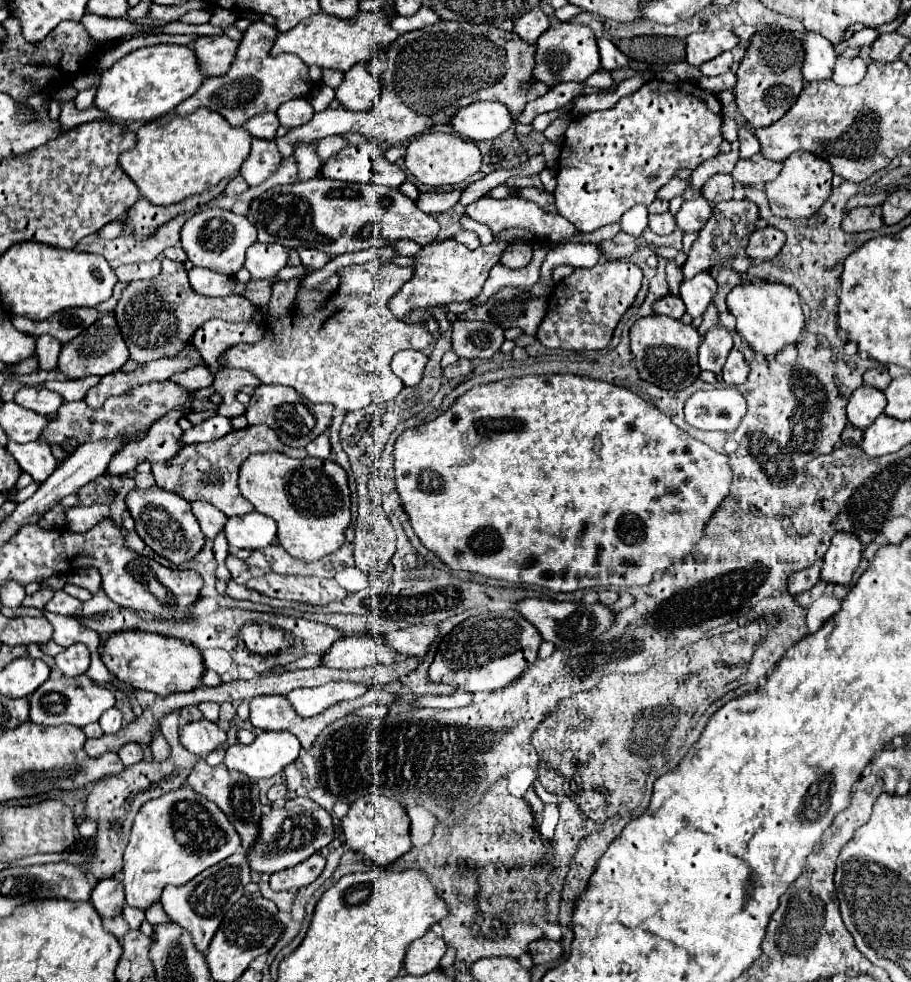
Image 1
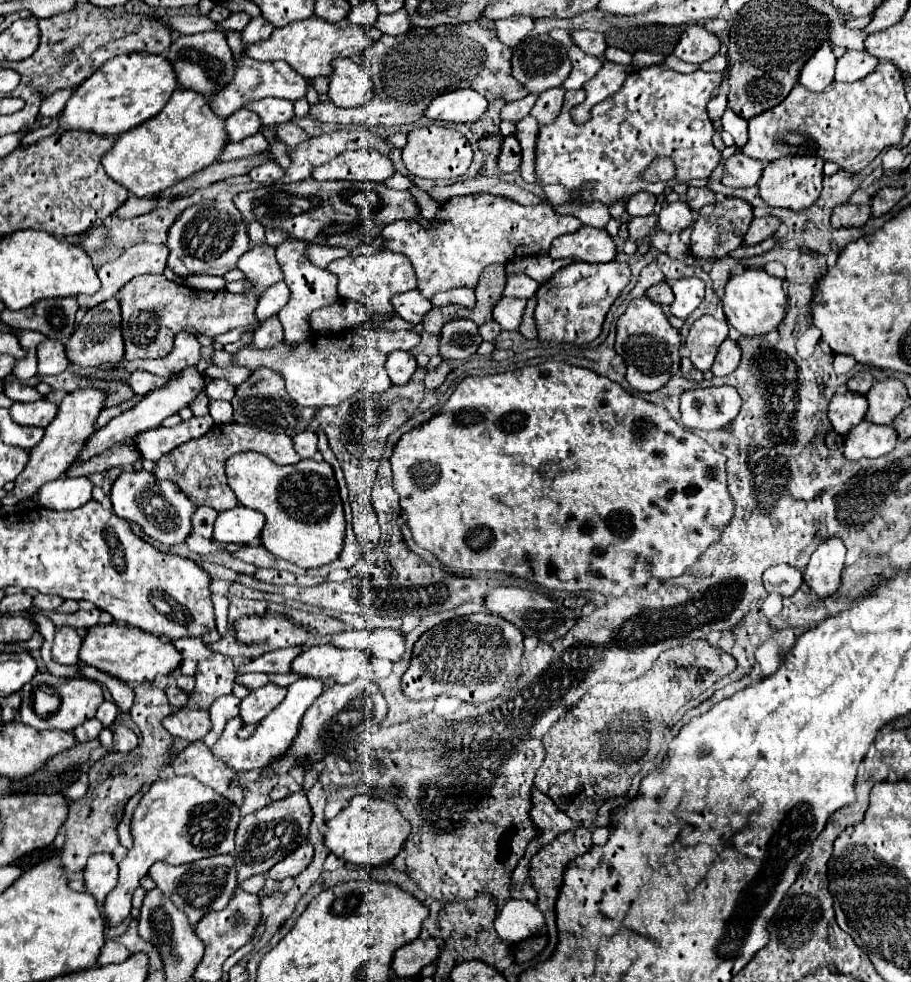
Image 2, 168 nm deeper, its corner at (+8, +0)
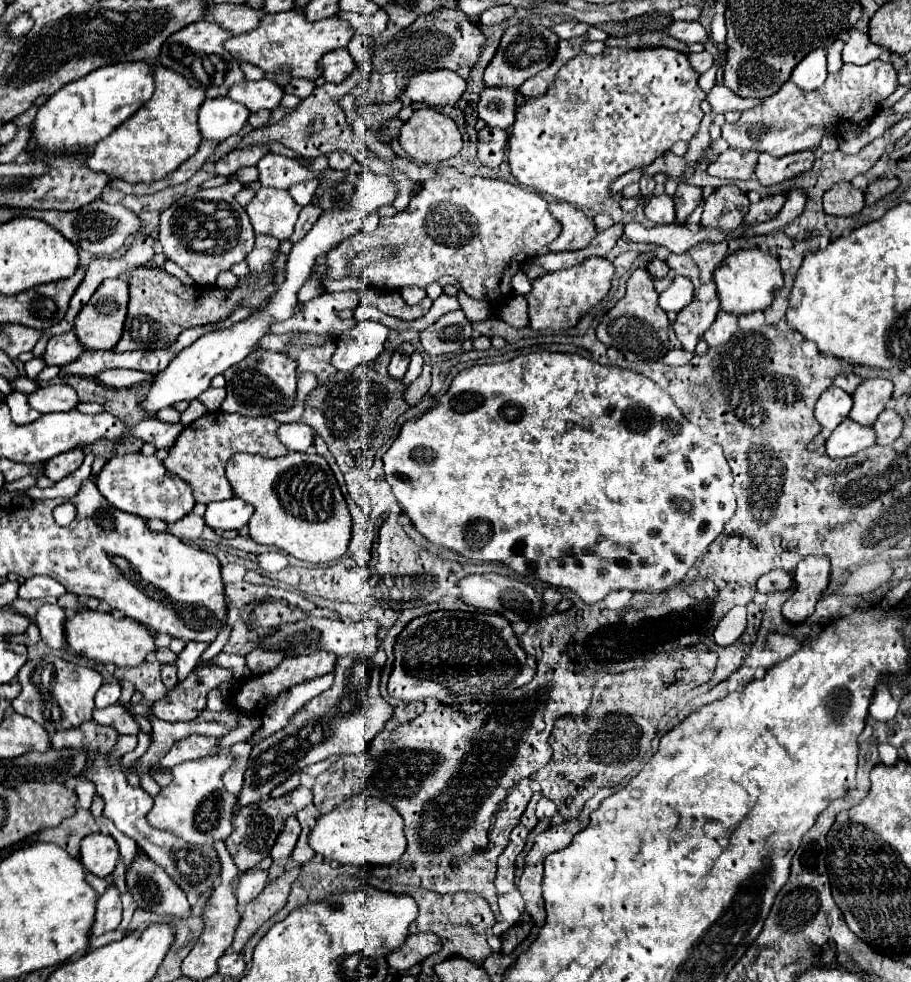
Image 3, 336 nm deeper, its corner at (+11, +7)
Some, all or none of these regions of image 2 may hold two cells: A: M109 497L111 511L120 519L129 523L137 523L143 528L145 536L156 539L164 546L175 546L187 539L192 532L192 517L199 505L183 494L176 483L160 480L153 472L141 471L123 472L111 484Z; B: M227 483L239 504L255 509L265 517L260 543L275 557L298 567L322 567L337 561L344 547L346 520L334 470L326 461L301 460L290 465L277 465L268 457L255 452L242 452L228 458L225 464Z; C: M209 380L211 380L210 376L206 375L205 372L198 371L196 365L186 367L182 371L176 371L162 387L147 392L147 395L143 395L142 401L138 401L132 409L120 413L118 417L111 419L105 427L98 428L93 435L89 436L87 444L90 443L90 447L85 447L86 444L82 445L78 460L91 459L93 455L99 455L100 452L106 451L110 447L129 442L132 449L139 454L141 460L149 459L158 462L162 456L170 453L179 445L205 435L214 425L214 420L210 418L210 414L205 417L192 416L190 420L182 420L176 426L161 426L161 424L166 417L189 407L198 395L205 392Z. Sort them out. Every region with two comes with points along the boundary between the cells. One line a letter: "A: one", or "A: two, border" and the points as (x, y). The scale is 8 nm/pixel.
A: one
B: one
C: two, border (161, 426), (154, 426), (140, 431), (129, 442)

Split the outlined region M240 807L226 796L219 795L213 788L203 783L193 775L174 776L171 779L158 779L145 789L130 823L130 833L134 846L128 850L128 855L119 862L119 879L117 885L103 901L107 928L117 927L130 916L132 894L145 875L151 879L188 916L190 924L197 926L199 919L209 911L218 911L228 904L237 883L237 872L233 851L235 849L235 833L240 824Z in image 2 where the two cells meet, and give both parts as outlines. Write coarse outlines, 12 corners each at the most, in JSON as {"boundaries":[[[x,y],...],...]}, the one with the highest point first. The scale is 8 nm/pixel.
{"boundaries":[[[193,775],[151,783],[102,904],[130,916],[156,861],[233,854],[240,807]],[[233,854],[183,864],[148,875],[197,926],[239,885]]]}

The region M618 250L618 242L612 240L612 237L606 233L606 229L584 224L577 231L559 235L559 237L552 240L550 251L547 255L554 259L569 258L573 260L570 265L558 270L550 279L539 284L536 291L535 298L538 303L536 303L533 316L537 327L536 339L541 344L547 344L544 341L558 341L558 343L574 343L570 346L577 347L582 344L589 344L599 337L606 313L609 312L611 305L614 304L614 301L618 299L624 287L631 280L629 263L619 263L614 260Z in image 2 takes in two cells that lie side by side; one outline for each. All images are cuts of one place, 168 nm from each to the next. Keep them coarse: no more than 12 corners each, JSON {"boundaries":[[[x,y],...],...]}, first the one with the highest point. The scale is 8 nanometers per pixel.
{"boundaries":[[[583,224],[552,240],[547,255],[599,264],[613,261],[618,242]],[[629,263],[570,265],[539,284],[537,340],[589,344]]]}

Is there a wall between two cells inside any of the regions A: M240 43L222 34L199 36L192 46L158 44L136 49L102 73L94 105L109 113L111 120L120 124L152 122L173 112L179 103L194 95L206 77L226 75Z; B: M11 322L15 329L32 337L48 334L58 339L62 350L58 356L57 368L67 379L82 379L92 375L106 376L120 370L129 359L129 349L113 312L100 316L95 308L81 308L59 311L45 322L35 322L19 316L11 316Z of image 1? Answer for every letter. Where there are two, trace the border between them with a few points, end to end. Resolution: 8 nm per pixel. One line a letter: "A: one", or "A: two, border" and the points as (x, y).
A: two, border (191, 46), (198, 62), (205, 77)
B: two, border (99, 315), (92, 324), (62, 346)

